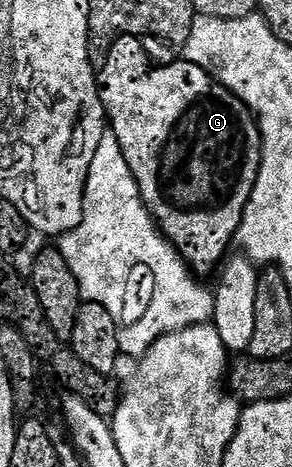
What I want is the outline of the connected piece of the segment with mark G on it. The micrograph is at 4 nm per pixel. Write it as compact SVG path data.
M120 36L109 45L110 53L106 56L102 68L97 73L98 93L102 96L102 105L106 107L106 118L109 131L114 132L118 139L116 145L125 167L131 176L138 183L138 193L142 196L142 201L146 203L146 208L154 218L154 223L158 225L163 236L170 241L170 245L178 251L178 255L186 261L187 265L195 273L210 272L218 263L223 263L222 255L229 250L230 244L235 243L238 235L238 227L242 224L242 215L248 206L248 198L256 186L256 178L260 174L262 165L262 129L258 127L258 121L253 112L247 108L246 103L240 97L234 95L219 84L214 77L209 76L200 66L190 64L185 58L178 58L175 64L153 64L150 56L146 53L143 41L137 36Z

